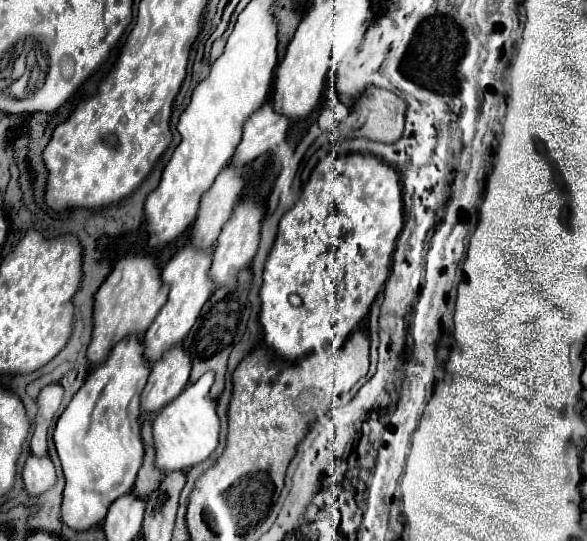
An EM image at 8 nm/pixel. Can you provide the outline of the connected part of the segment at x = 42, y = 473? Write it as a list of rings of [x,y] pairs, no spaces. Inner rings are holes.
[[[30,455],[24,463],[22,479],[24,479],[24,487],[30,495],[40,495],[40,493],[48,491],[56,483],[56,471],[54,471],[50,457],[48,455],[46,457]]]

